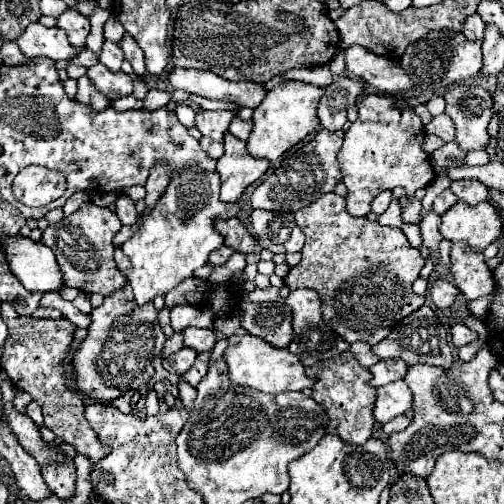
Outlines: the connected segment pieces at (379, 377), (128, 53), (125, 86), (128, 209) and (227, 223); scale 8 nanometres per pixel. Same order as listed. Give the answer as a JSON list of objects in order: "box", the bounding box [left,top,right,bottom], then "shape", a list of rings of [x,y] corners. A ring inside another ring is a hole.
[{"box":[368,359,408,387],"shape":[[[396,359],[396,361],[378,361],[376,365],[370,367],[370,373],[372,373],[372,379],[368,381],[368,385],[372,387],[380,387],[380,385],[386,385],[386,383],[392,383],[392,381],[398,381],[404,377],[404,373],[408,371],[408,365],[404,365],[404,361]]]},{"box":[120,37,146,75],"shape":[[[124,37],[120,43],[124,57],[132,63],[132,69],[136,75],[144,75],[146,73],[146,65],[144,65],[144,53],[140,49],[140,45],[136,45],[136,41],[132,41],[132,37]]]},{"box":[86,63,134,99],"shape":[[[102,63],[88,67],[86,75],[106,99],[118,99],[118,97],[124,97],[124,95],[132,95],[132,91],[134,91],[134,81],[132,81],[130,75],[126,75],[122,71],[112,73]]]},{"box":[116,195,136,225],"shape":[[[118,195],[116,199],[116,215],[120,217],[120,221],[124,225],[132,225],[136,223],[136,209],[134,209],[134,201],[128,195]]]},{"box":[214,217,254,255],"shape":[[[236,217],[216,219],[214,227],[224,237],[224,243],[228,247],[232,247],[234,251],[244,253],[244,255],[254,251],[254,239],[252,239],[252,235],[246,231],[246,227]]]}]

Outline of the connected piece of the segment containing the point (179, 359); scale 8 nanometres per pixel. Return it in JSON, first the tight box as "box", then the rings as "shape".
{"box":[162,347,196,375],"shape":[[[182,347],[180,351],[168,355],[166,359],[162,359],[162,365],[168,373],[174,373],[174,375],[184,375],[196,361],[196,351],[194,349],[188,349],[188,347]]]}

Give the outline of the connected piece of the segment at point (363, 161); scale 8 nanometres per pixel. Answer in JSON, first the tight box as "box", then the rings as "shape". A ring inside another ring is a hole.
{"box":[338,95,434,217],"shape":[[[366,95],[358,105],[358,121],[344,135],[338,161],[342,181],[348,187],[346,211],[354,217],[366,217],[370,201],[386,189],[402,187],[408,197],[414,197],[416,189],[426,187],[434,179],[428,155],[422,151],[424,127],[412,109],[420,101],[408,97],[406,103],[404,109],[394,109],[394,97]]]}

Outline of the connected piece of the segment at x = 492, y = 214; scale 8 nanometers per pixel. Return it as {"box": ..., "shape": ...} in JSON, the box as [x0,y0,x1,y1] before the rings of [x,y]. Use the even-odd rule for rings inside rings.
{"box":[438,201,502,251],"shape":[[[458,201],[440,219],[442,219],[442,223],[438,229],[444,239],[448,239],[452,243],[466,241],[474,251],[484,251],[490,243],[494,243],[502,235],[502,217],[496,215],[496,207],[488,201],[482,205],[476,205],[476,207],[470,207],[470,205],[464,205],[462,201]]]}

